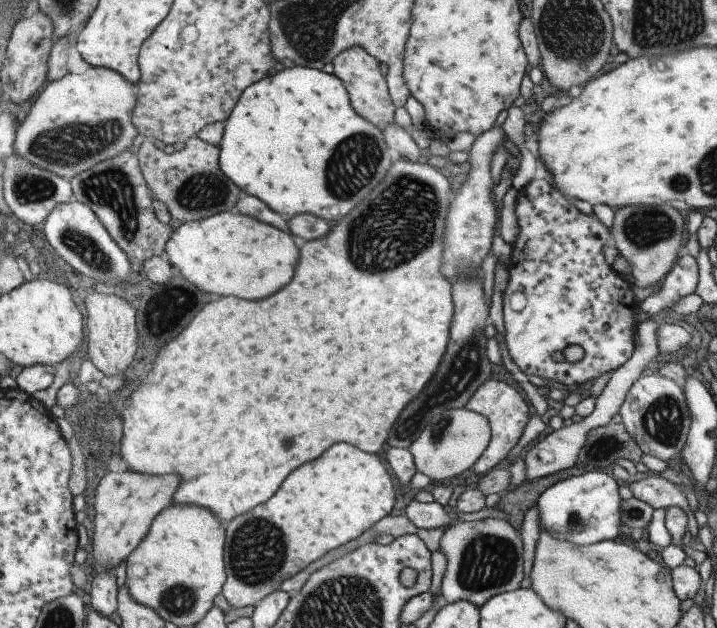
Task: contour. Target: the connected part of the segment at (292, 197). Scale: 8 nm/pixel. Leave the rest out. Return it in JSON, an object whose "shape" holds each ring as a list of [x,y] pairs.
{"shape":[[[316,67],[285,68],[276,75],[266,77],[264,80],[253,84],[246,90],[241,101],[237,104],[233,116],[225,121],[225,135],[221,147],[221,167],[231,179],[234,179],[234,182],[237,182],[243,188],[244,193],[261,198],[270,208],[289,218],[302,213],[310,213],[326,219],[331,224],[342,221],[342,218],[346,218],[360,202],[370,198],[372,190],[386,180],[386,176],[388,176],[388,172],[394,164],[394,158],[392,158],[394,152],[392,152],[386,140],[385,131],[358,114],[347,84],[338,75],[328,74],[328,72]]]}

